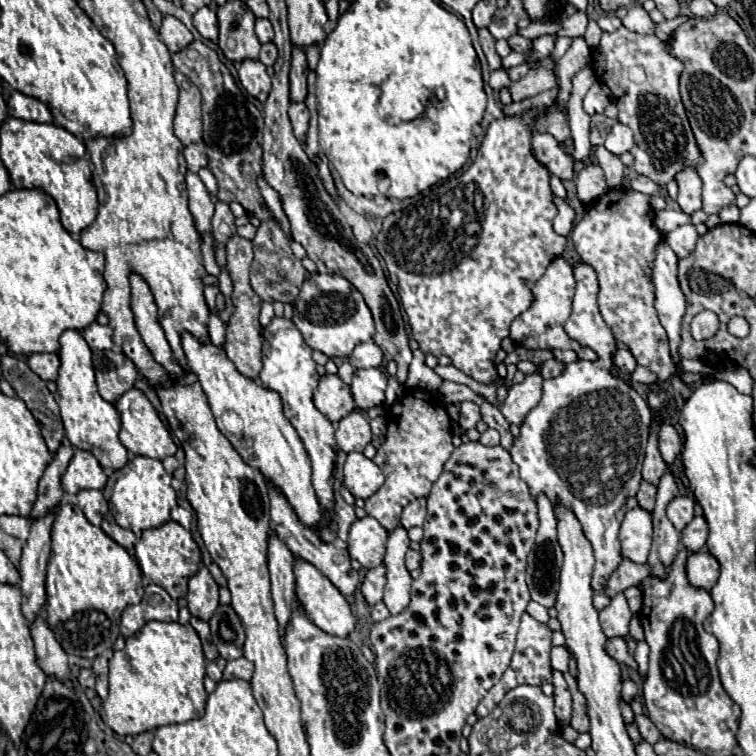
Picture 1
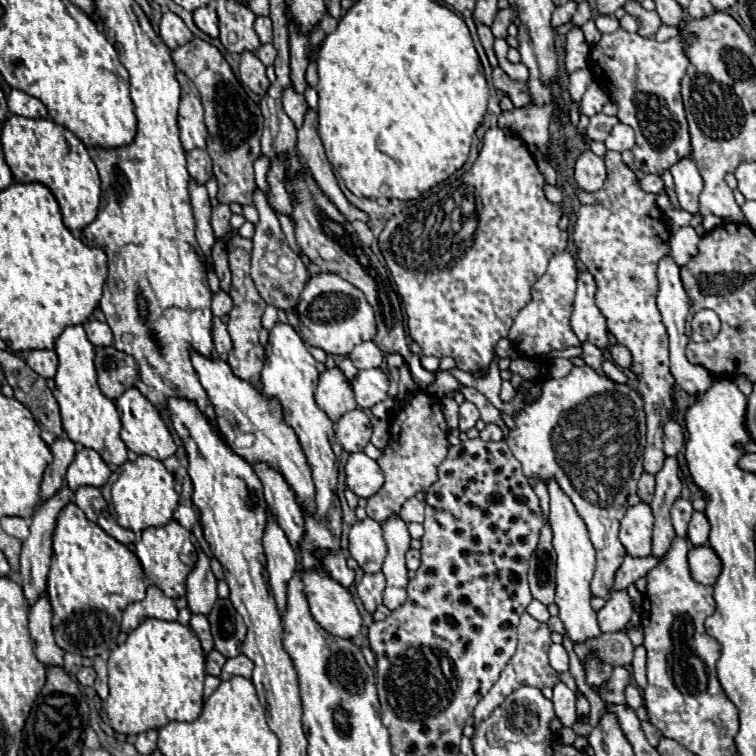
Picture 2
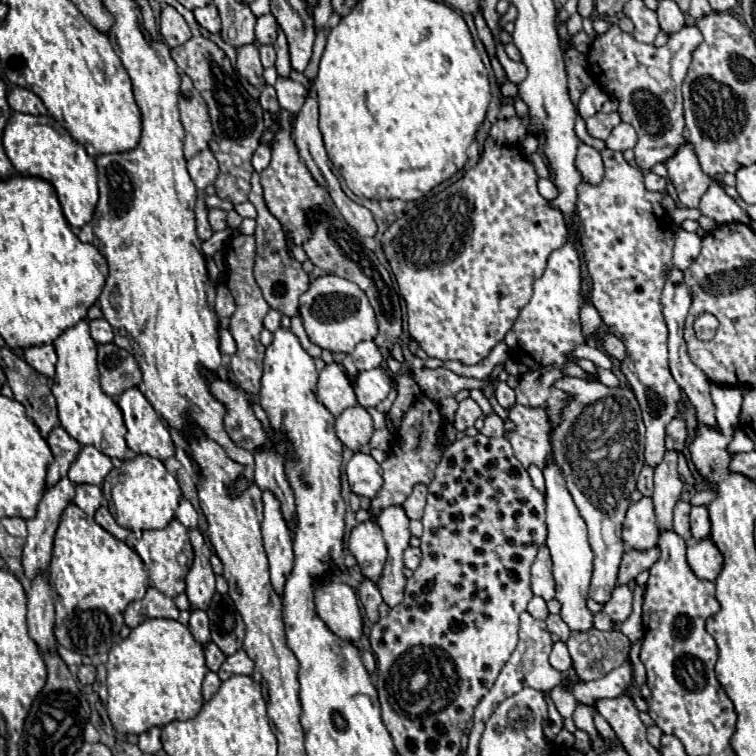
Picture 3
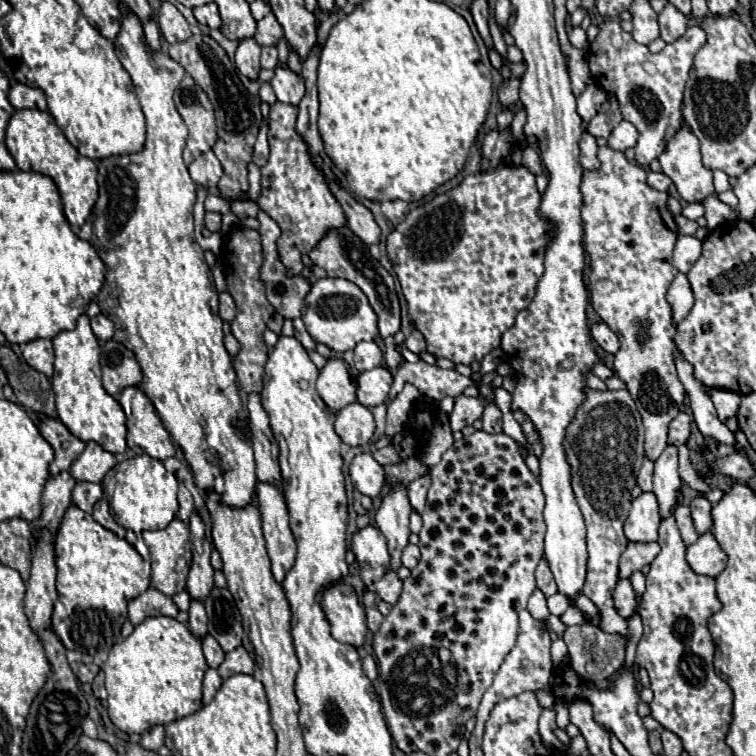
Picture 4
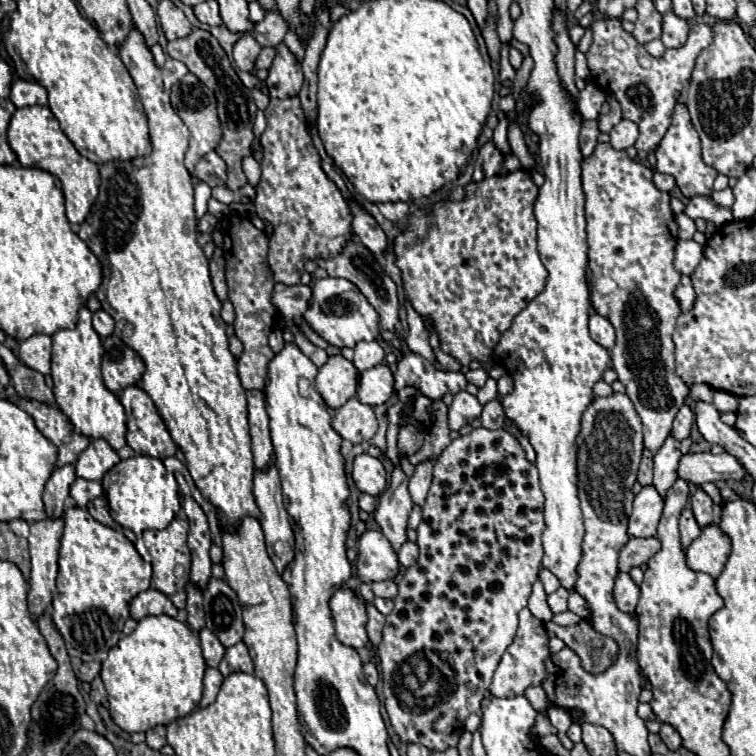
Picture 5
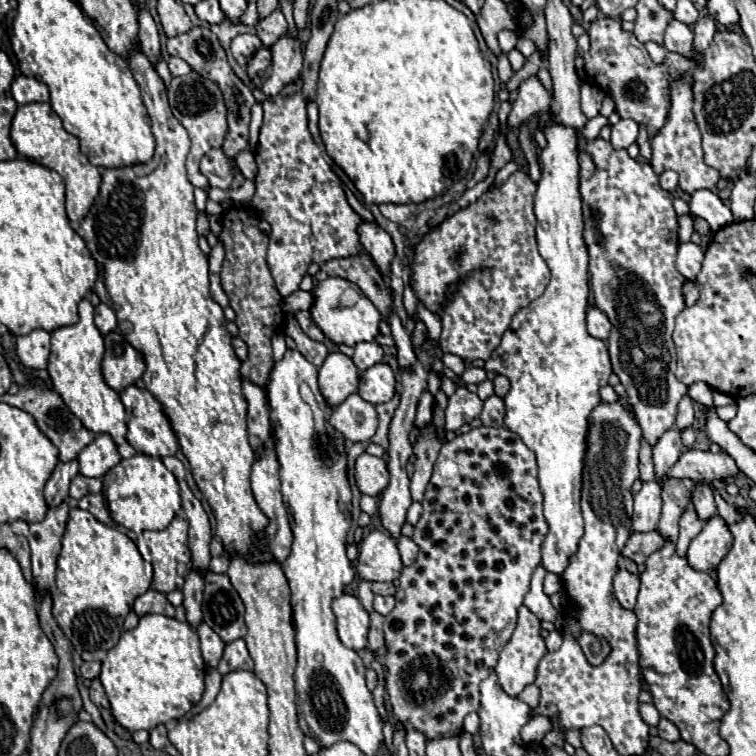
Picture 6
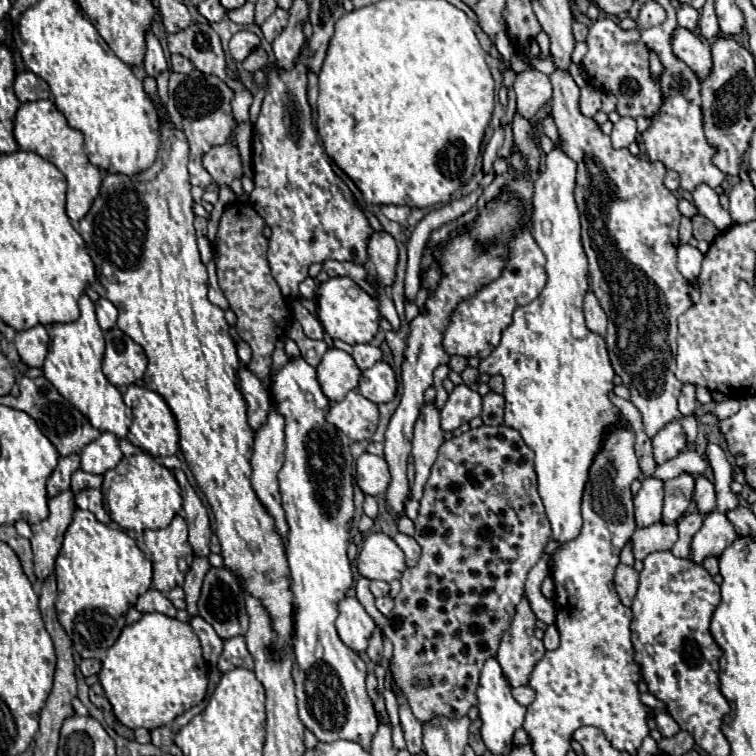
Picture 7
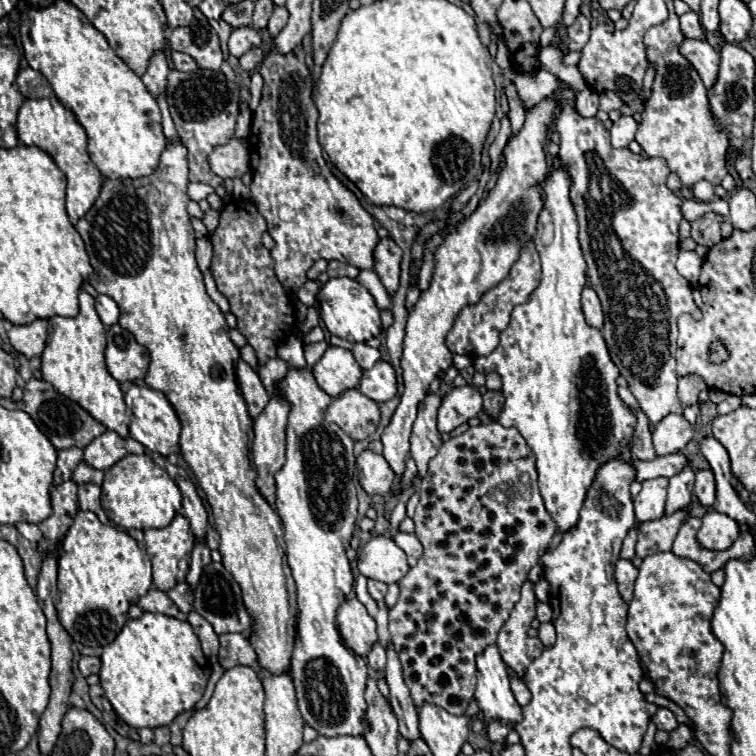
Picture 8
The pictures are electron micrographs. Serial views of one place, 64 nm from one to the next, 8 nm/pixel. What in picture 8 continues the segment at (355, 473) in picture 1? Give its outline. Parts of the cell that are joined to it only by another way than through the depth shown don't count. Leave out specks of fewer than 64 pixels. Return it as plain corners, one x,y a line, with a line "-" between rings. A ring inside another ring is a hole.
364,450
358,456
356,464
358,464
358,472
360,472
360,486
366,490
366,494
382,494
384,496
392,490
396,474
382,454

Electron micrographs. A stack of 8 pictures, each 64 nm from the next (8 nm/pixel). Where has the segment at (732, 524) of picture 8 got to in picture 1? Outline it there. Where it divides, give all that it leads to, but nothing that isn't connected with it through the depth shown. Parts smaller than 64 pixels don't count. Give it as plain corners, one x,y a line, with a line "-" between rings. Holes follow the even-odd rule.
706,550
690,552
688,562
686,562
686,574
688,574
690,584
704,588
704,590
712,590
712,586
718,580
718,574
720,574
720,564

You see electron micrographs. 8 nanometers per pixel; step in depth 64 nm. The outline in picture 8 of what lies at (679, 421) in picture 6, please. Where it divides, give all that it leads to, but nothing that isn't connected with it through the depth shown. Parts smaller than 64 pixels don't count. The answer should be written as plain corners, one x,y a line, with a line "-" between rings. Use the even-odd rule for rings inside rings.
688,374
678,380
678,394
684,406
698,402
698,394
706,390
706,382
698,374

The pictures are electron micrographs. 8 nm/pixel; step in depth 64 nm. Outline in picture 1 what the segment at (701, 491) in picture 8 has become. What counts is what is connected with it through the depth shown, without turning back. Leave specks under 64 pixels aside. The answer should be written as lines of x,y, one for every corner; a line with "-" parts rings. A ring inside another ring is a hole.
694,516
694,520
684,528
680,536
682,536
682,544
686,546
686,550
700,552
706,546
706,538
708,538
708,524
704,516

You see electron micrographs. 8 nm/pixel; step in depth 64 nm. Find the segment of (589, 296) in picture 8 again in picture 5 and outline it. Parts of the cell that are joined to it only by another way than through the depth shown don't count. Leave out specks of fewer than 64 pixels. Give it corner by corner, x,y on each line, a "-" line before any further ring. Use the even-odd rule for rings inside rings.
590,314
590,336
594,342
602,344
606,350
614,344
614,326
600,314

